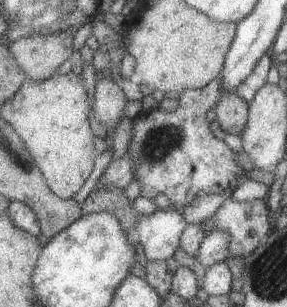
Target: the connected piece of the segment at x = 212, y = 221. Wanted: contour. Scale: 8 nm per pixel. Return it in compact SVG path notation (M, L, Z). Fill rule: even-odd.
M226 197L223 204L200 222L202 229L223 229L229 233L228 256L245 258L270 232L271 212L261 199L233 201Z

